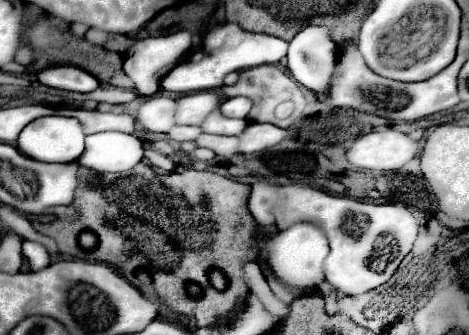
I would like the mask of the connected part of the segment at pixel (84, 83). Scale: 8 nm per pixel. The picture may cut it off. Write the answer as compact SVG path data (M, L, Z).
M48 67L38 73L38 81L46 87L64 89L64 91L76 91L76 93L90 93L100 87L98 79L90 73L78 69L78 67Z

